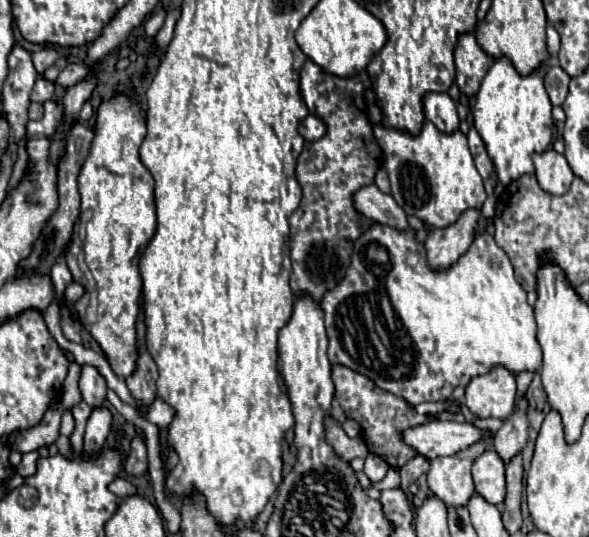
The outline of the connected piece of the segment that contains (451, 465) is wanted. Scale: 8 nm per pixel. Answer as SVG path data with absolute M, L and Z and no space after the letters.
M487 441L487 445L475 445L475 449L459 453L459 457L437 457L431 461L427 483L433 495L439 497L447 507L467 507L475 493L469 471L475 457L479 457L485 449L491 449L491 441Z

